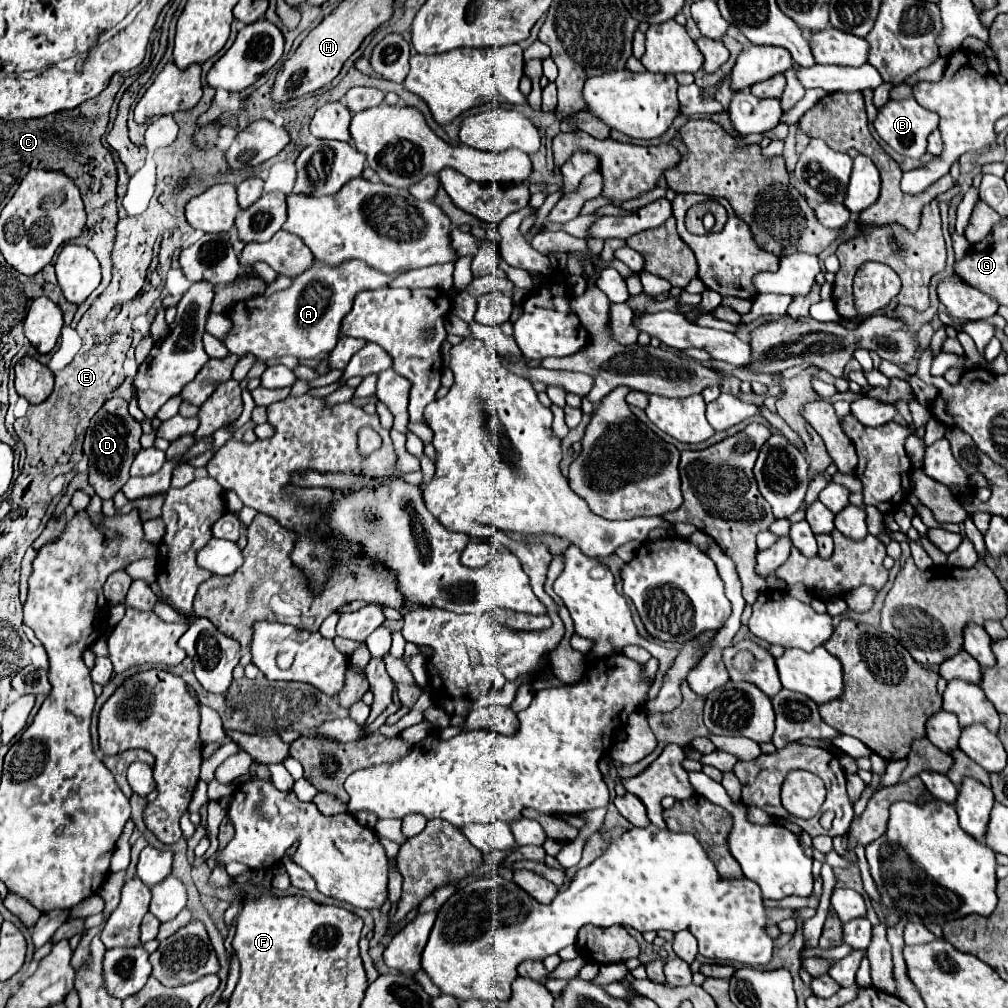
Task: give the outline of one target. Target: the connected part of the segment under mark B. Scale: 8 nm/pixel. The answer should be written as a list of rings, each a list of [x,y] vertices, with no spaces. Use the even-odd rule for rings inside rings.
[[[907,97],[907,99],[899,99],[899,101],[893,101],[889,99],[877,113],[875,121],[875,131],[879,133],[879,137],[891,145],[897,153],[901,155],[907,155],[907,157],[921,157],[927,149],[927,135],[937,129],[939,125],[939,115],[937,113],[931,113],[929,109],[921,107],[913,97]]]

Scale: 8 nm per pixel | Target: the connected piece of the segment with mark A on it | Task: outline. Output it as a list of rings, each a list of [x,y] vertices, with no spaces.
[[[313,259],[313,265],[307,271],[293,277],[291,287],[269,297],[261,295],[257,299],[251,297],[239,301],[227,313],[233,327],[221,341],[229,349],[229,353],[237,355],[239,359],[249,353],[255,355],[259,361],[283,355],[293,355],[297,359],[319,357],[335,349],[339,341],[341,321],[351,311],[355,295],[365,289],[387,287],[391,279],[393,277],[383,275],[383,271],[373,269],[357,259],[349,259],[341,265],[327,265]]]

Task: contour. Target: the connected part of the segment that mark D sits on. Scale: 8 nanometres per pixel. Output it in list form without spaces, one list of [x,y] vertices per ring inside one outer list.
[[[109,399],[99,411],[97,415],[91,419],[91,427],[87,429],[87,435],[85,435],[85,443],[83,443],[83,451],[89,459],[89,483],[91,487],[95,489],[95,493],[101,497],[101,499],[113,499],[113,495],[127,483],[129,479],[129,467],[137,455],[137,451],[141,449],[141,439],[143,431],[141,431],[141,425],[129,415],[127,411],[127,401],[125,399]]]

